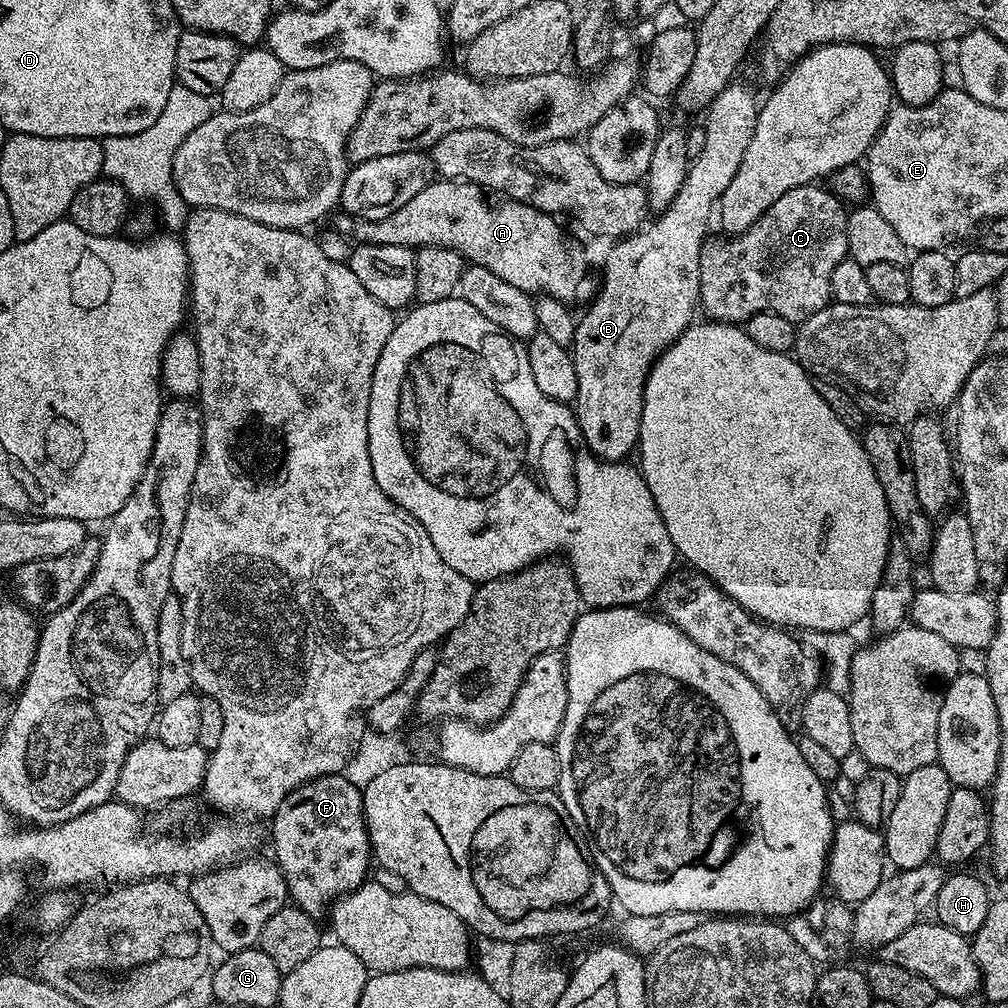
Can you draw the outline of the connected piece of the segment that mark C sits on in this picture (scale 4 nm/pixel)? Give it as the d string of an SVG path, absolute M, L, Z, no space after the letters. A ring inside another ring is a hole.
M803 184L796 189L794 198L785 198L774 202L770 210L766 210L757 218L748 231L741 232L729 246L724 240L709 239L700 249L700 299L698 308L705 312L709 321L717 324L735 324L747 322L759 312L773 312L797 326L806 318L818 314L832 300L830 290L830 274L834 274L834 266L848 256L846 242L846 222L848 212L839 196L833 196L827 187L816 184ZM732 260L764 260L764 274L754 266L754 282L740 282L740 270L732 264Z

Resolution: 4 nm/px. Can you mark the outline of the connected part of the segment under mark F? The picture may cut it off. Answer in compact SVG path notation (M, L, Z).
M344 774L320 776L295 788L293 792L286 794L286 798L282 798L282 806L278 806L278 810L270 818L271 855L282 870L291 903L313 918L320 918L323 912L325 915L341 896L365 883L370 876L368 863L371 865L374 860L372 843L368 840L364 821L364 797L361 789L355 788L346 777Z

